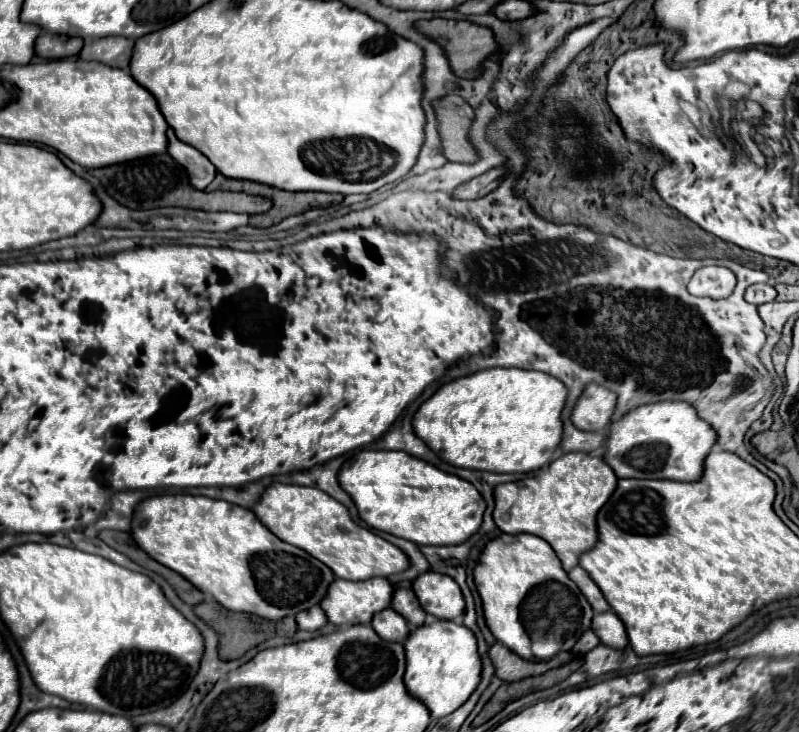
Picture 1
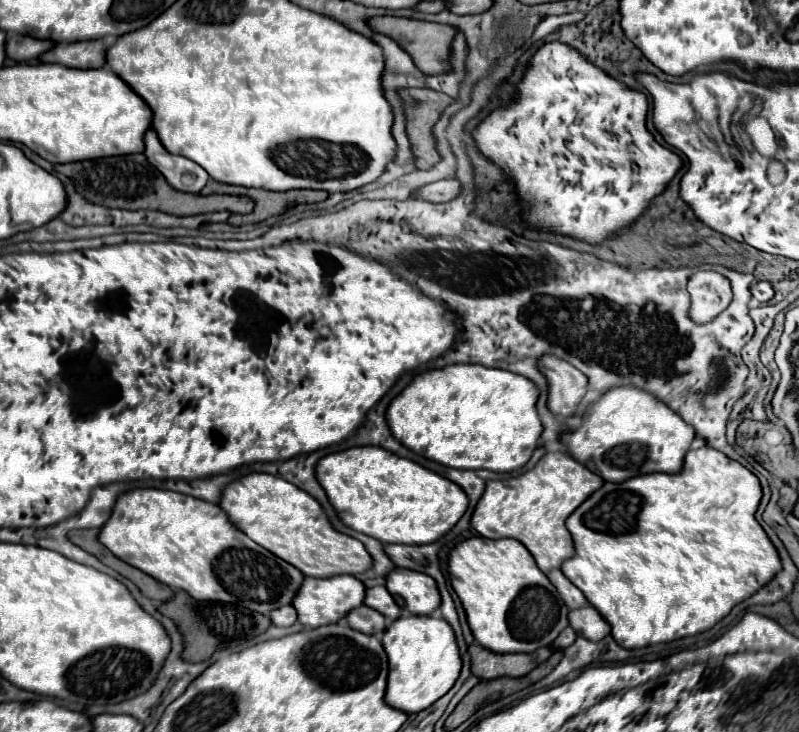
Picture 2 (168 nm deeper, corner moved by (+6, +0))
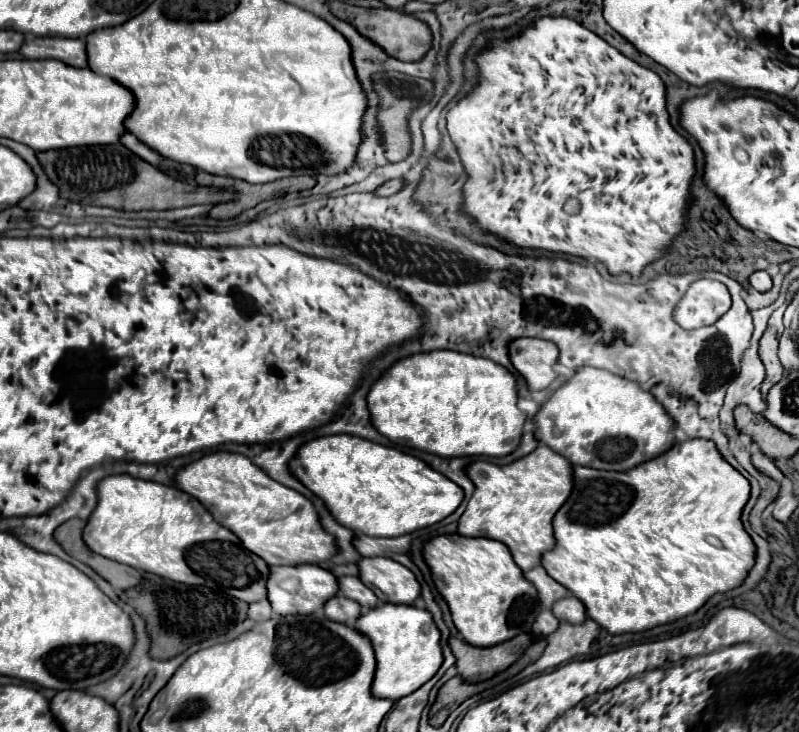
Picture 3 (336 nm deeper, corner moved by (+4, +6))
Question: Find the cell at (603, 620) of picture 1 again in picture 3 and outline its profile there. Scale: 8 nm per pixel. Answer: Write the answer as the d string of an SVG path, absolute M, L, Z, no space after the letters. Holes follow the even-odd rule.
M565 596L563 600L557 600L553 604L553 616L559 622L571 622L571 624L587 620L585 608L583 608L583 604L575 596Z

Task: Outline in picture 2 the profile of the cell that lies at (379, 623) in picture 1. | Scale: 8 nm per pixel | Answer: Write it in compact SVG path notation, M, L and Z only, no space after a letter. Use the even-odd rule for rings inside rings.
M359 606L355 608L349 616L349 624L355 630L363 630L365 634L377 634L385 632L385 618L377 610L371 610L369 606Z

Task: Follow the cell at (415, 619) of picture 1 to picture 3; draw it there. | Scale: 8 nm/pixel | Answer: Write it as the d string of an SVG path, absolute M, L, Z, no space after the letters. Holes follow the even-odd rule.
M339 576L337 584L339 584L339 592L343 596L359 602L363 612L371 610L377 604L377 596L357 576Z

